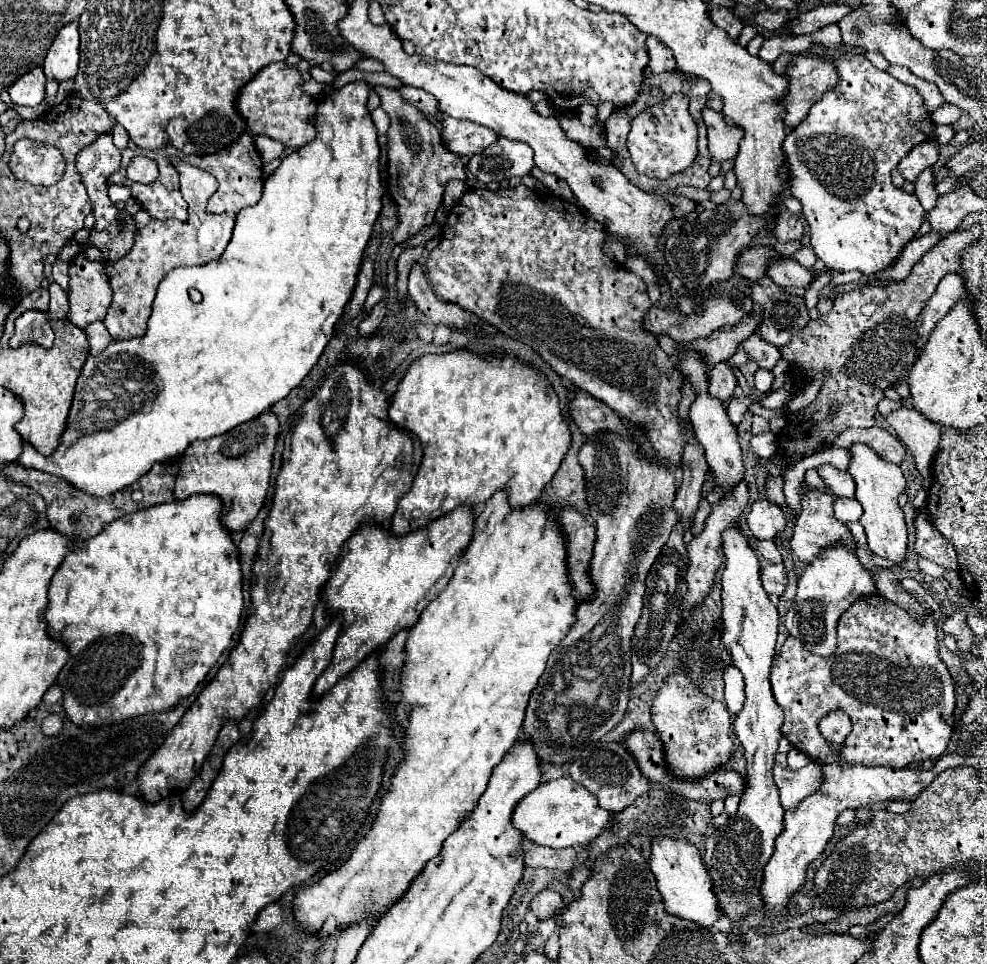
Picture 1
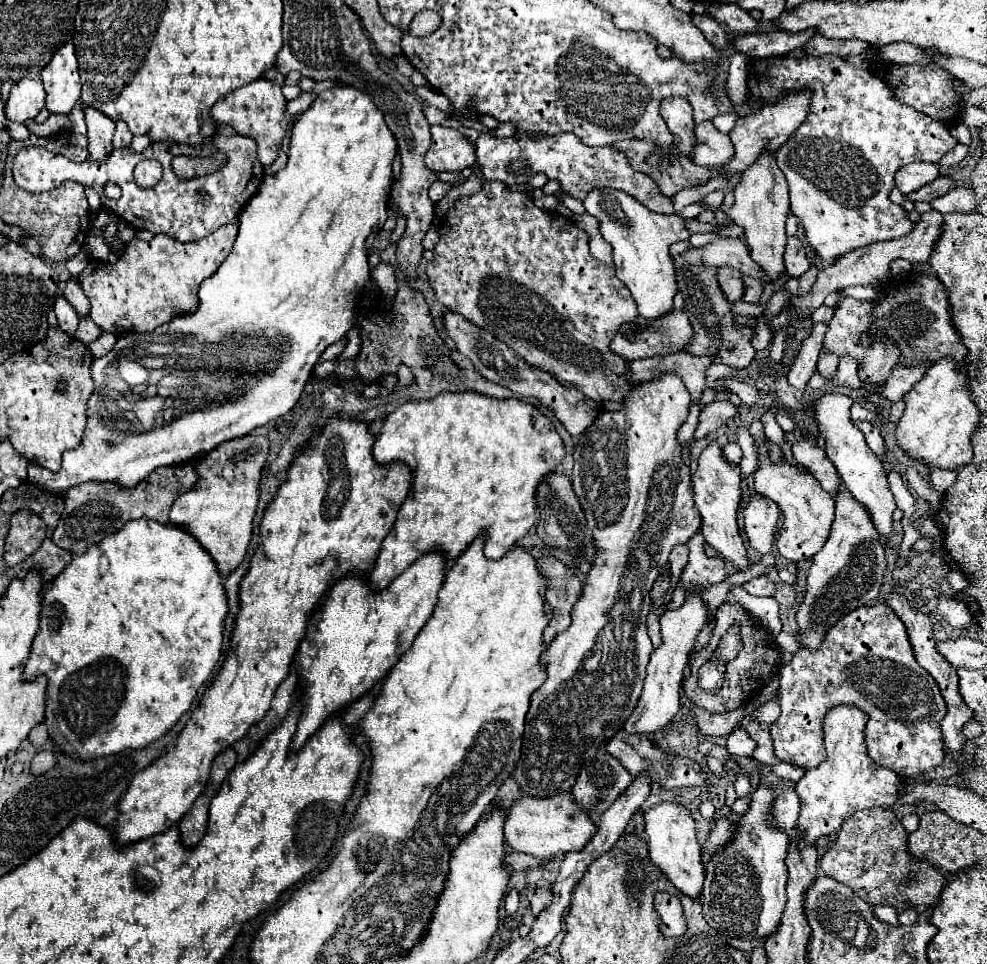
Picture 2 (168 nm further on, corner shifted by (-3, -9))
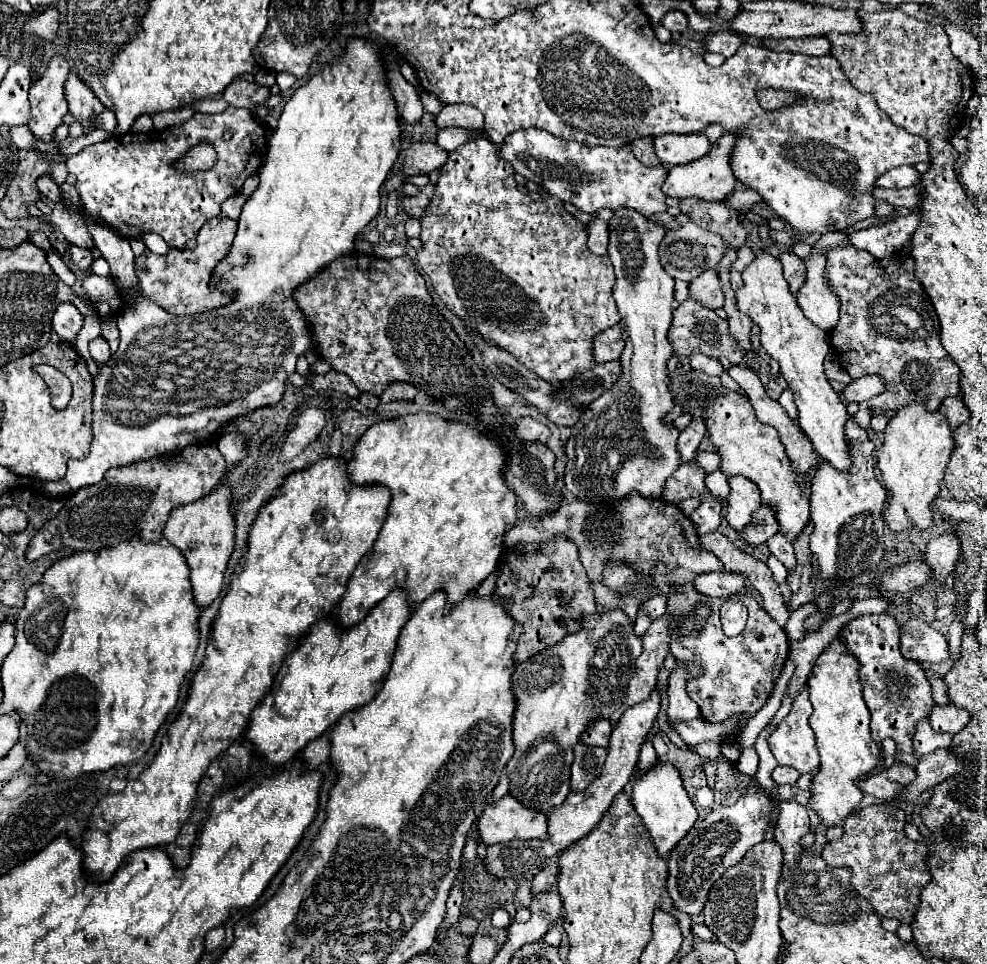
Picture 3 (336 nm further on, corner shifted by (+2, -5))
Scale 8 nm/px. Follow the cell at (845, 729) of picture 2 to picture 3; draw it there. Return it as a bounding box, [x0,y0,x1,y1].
[809,641,879,825]

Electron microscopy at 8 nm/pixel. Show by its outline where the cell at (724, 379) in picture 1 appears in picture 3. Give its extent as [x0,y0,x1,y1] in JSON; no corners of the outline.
[677,419,705,463]

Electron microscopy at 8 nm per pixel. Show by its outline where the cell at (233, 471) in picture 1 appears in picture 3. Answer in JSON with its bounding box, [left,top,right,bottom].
[163,483,233,607]

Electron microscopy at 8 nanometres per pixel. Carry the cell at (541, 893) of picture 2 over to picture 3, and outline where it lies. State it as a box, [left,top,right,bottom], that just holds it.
[531,857,559,895]

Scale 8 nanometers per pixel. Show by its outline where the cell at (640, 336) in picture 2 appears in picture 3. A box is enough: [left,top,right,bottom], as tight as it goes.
[593,325,623,363]

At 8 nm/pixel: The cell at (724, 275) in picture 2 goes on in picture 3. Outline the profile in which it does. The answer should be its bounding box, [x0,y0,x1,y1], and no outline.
[689,269,723,309]

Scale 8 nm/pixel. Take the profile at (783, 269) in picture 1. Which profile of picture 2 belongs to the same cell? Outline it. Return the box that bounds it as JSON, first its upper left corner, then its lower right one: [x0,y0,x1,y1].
[674,237,762,279]

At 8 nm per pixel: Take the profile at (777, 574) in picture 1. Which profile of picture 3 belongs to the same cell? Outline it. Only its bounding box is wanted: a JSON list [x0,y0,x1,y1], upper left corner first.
[695,573,745,597]

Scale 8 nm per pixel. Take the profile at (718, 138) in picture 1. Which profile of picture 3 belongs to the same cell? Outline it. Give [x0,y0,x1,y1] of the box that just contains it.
[655,133,711,165]

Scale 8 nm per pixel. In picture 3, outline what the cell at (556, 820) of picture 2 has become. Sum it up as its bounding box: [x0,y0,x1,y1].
[477,795,547,845]

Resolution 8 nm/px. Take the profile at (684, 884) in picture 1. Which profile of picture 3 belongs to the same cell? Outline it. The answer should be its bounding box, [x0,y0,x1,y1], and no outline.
[633,765,697,859]

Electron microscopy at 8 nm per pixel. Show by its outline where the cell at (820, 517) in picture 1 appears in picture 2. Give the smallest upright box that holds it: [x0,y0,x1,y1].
[754,443,834,563]

